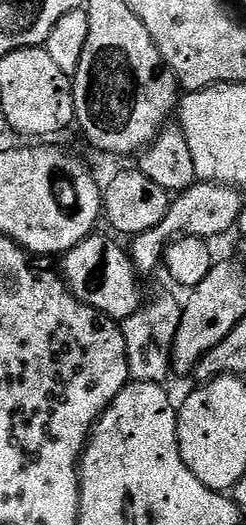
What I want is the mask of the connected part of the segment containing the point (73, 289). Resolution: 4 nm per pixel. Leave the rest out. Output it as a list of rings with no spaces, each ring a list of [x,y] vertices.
[[[93,233],[83,239],[63,256],[62,262],[64,286],[79,303],[85,303],[93,311],[107,315],[113,321],[126,320],[141,308],[140,283],[136,280],[138,272],[132,265],[129,252],[103,239],[100,233]]]

